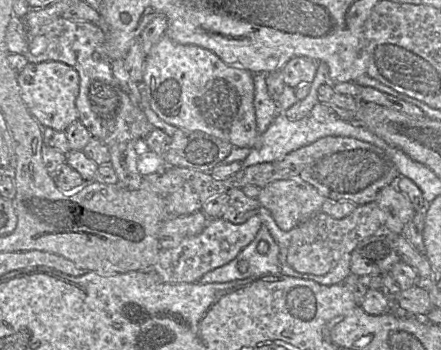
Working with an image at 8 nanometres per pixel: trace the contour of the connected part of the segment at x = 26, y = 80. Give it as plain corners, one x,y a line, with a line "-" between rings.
58,61
28,62
18,73
18,82
29,112
43,128
66,131
79,119
76,99
80,91
80,77
73,67

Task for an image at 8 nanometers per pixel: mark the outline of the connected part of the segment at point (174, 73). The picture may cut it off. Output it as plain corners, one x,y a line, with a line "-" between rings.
163,35
147,55
142,88
152,110
166,123
205,132
234,147
252,149
260,135
256,126
253,76
240,66
226,64
210,50
179,44

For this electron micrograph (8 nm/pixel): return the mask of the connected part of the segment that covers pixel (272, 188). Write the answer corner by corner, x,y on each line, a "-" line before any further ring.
300,178
277,180
260,190
257,198
267,208
281,230
289,231
320,211
326,198
316,188

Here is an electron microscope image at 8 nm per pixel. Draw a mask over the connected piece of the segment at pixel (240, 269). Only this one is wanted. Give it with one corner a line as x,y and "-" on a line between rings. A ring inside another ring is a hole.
262,224
253,241
242,249
232,261
206,273
199,282
223,283
277,274
281,274
279,247
266,225
-
262,241
269,246
265,254
257,251
258,244

